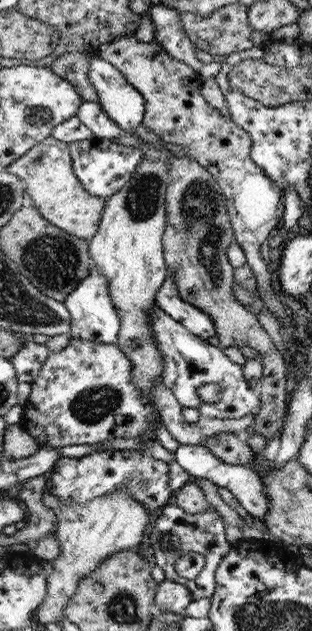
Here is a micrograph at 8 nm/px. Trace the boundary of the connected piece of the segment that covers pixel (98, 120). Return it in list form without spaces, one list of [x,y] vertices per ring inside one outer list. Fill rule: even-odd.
[[[83,101],[80,111],[77,112],[77,116],[88,127],[93,137],[108,140],[122,137],[122,135],[128,135],[128,131],[120,129],[107,117],[98,102]]]

